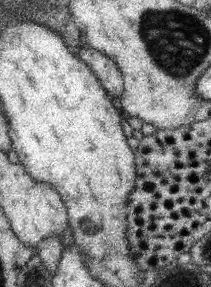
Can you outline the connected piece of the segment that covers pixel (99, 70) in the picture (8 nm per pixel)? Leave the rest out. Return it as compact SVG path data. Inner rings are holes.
M84 44L80 46L76 54L93 70L93 74L97 76L97 79L111 98L121 97L123 90L125 90L123 75L111 57L107 57L107 55Z

